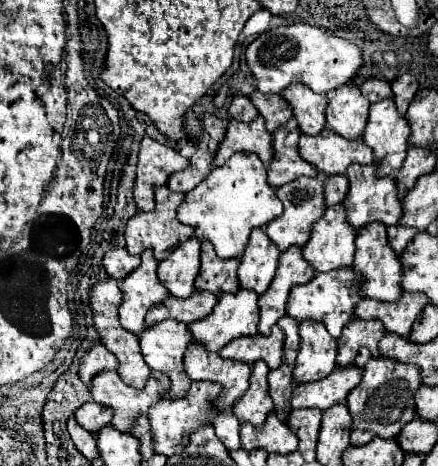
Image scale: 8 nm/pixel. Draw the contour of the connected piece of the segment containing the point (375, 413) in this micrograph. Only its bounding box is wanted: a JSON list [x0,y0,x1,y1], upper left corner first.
[346,348,422,446]

